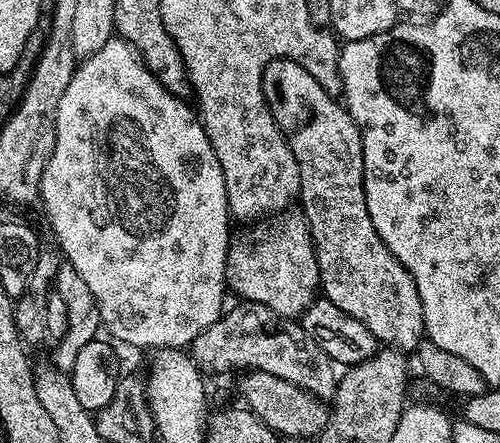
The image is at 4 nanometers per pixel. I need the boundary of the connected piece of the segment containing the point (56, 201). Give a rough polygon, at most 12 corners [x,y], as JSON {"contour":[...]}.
{"contour":[[128,42],[59,98],[39,204],[104,331],[226,307],[227,186]]}

